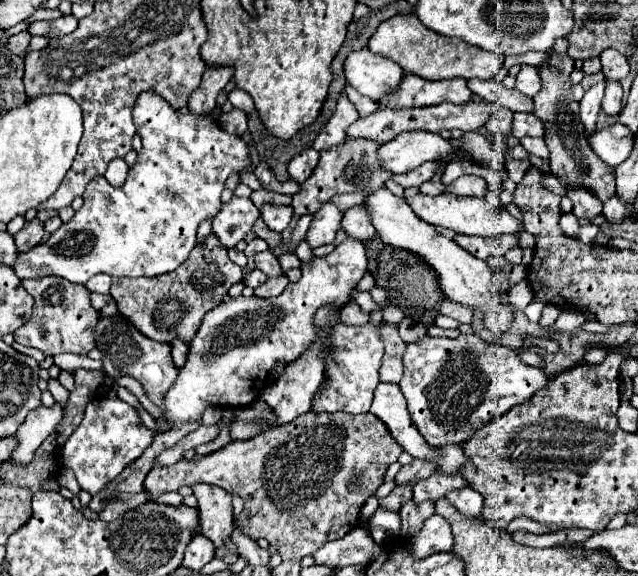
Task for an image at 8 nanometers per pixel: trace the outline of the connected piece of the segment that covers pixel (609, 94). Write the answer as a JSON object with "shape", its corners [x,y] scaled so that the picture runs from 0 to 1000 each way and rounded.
{"shape":[[[950,139],[944,191],[947,191],[950,198],[956,198],[956,201],[972,198],[972,191],[975,191],[975,149],[972,149],[972,142]]]}

